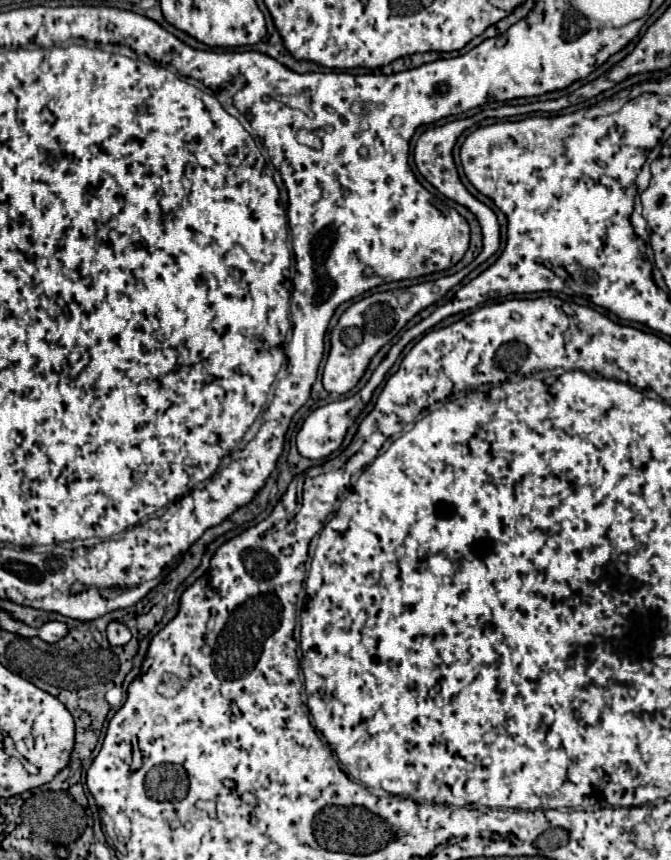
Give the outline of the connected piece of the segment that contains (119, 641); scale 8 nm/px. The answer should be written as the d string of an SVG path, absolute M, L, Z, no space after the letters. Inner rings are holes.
M113 620L107 626L107 638L109 638L109 642L113 646L123 646L123 644L127 644L131 640L131 632L123 622L115 622Z

